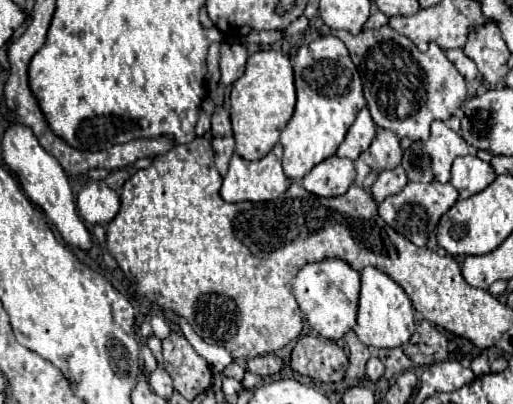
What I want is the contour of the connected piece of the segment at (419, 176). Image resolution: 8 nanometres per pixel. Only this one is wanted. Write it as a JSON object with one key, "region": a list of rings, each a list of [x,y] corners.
{"region":[[[435,120],[431,124],[431,136],[425,142],[413,142],[411,148],[403,152],[401,166],[407,172],[409,180],[415,182],[449,182],[451,164],[457,156],[467,156],[467,142],[445,126],[445,122]]]}

